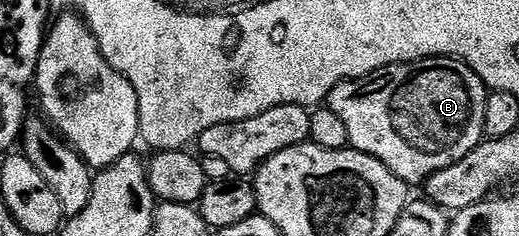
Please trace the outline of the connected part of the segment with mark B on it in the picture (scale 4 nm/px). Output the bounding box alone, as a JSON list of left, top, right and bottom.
[325,56,489,186]

